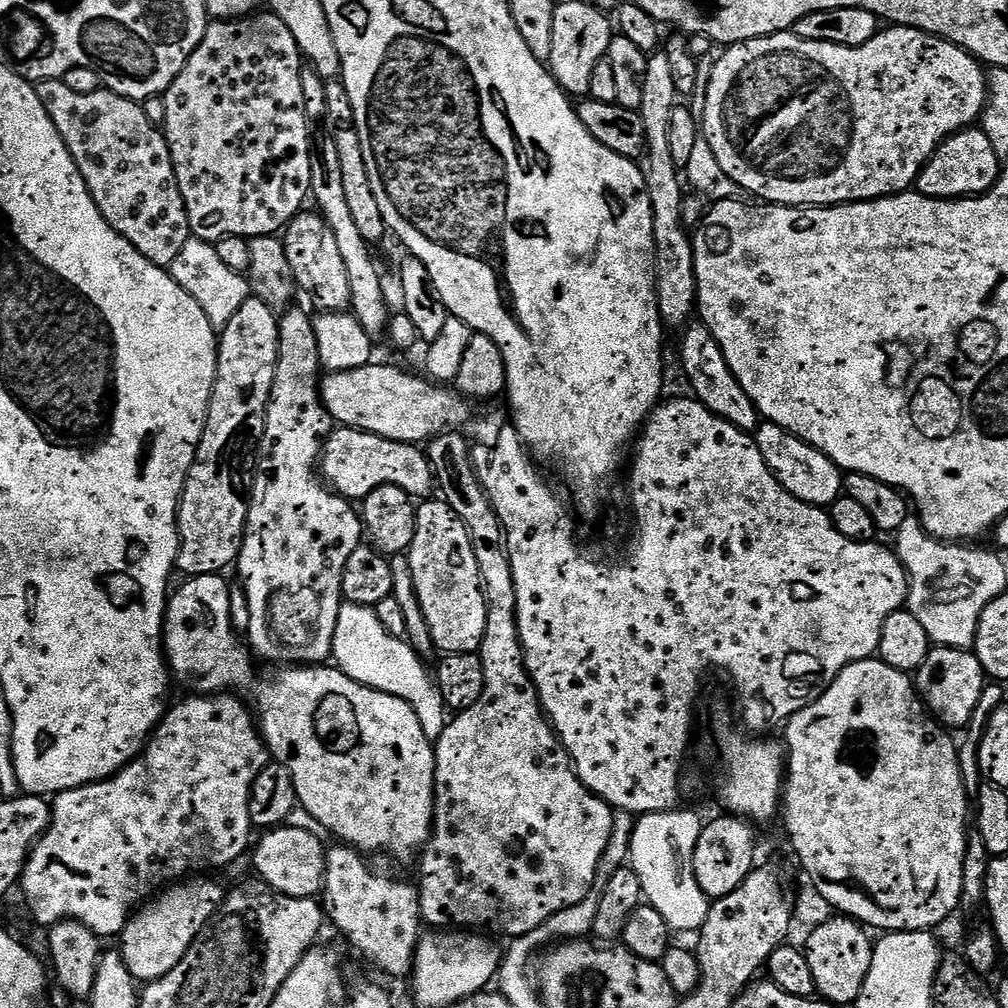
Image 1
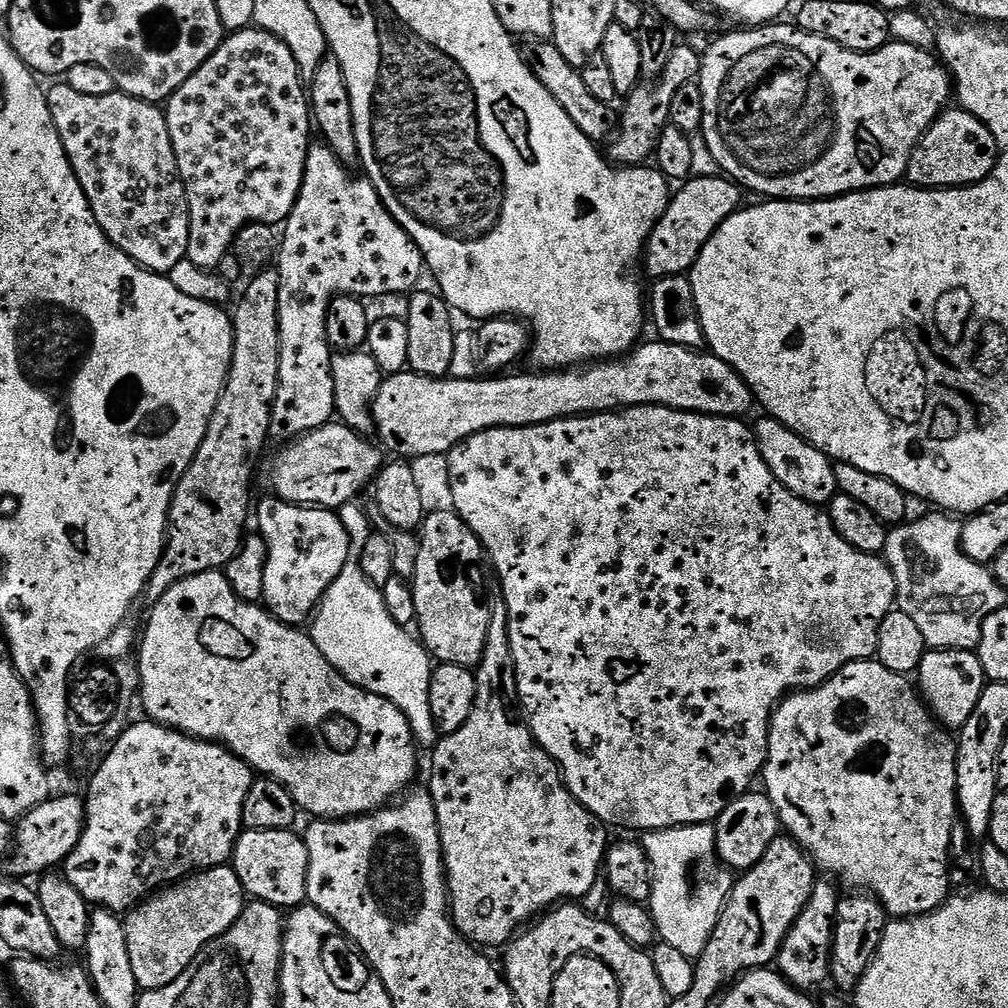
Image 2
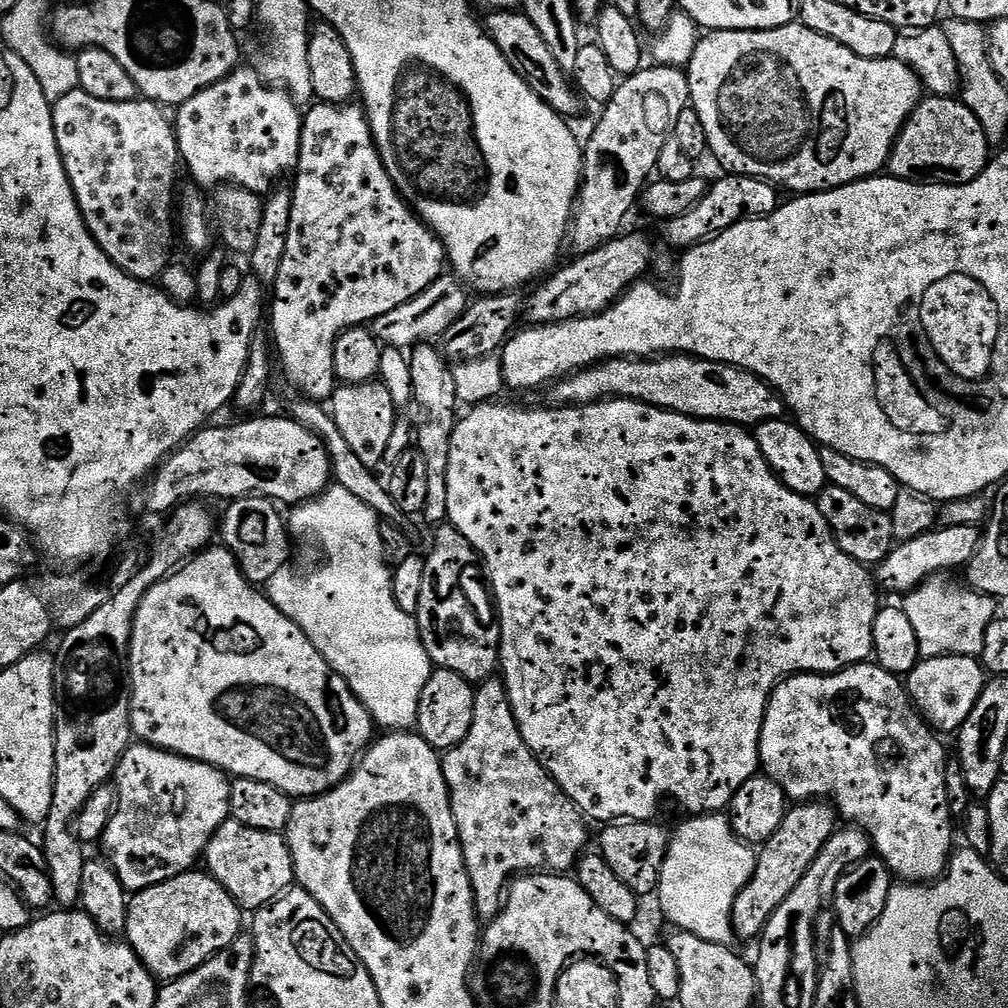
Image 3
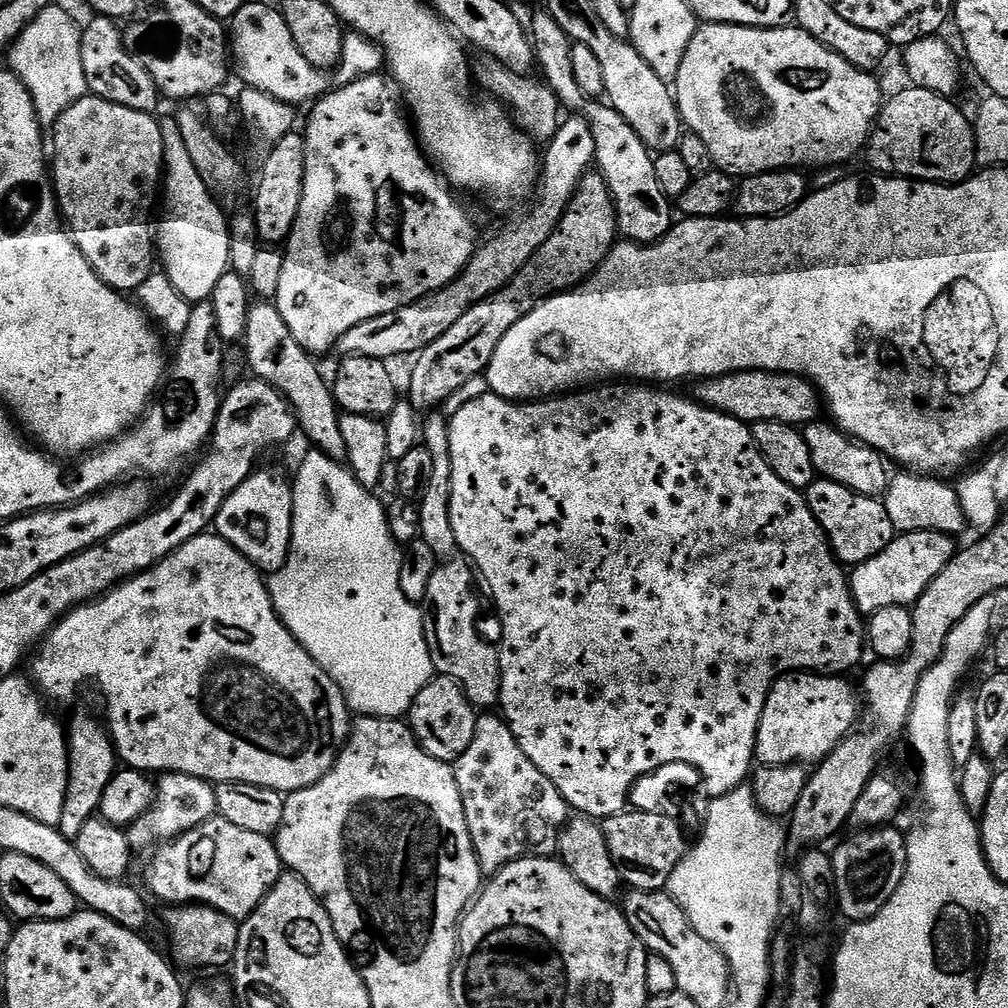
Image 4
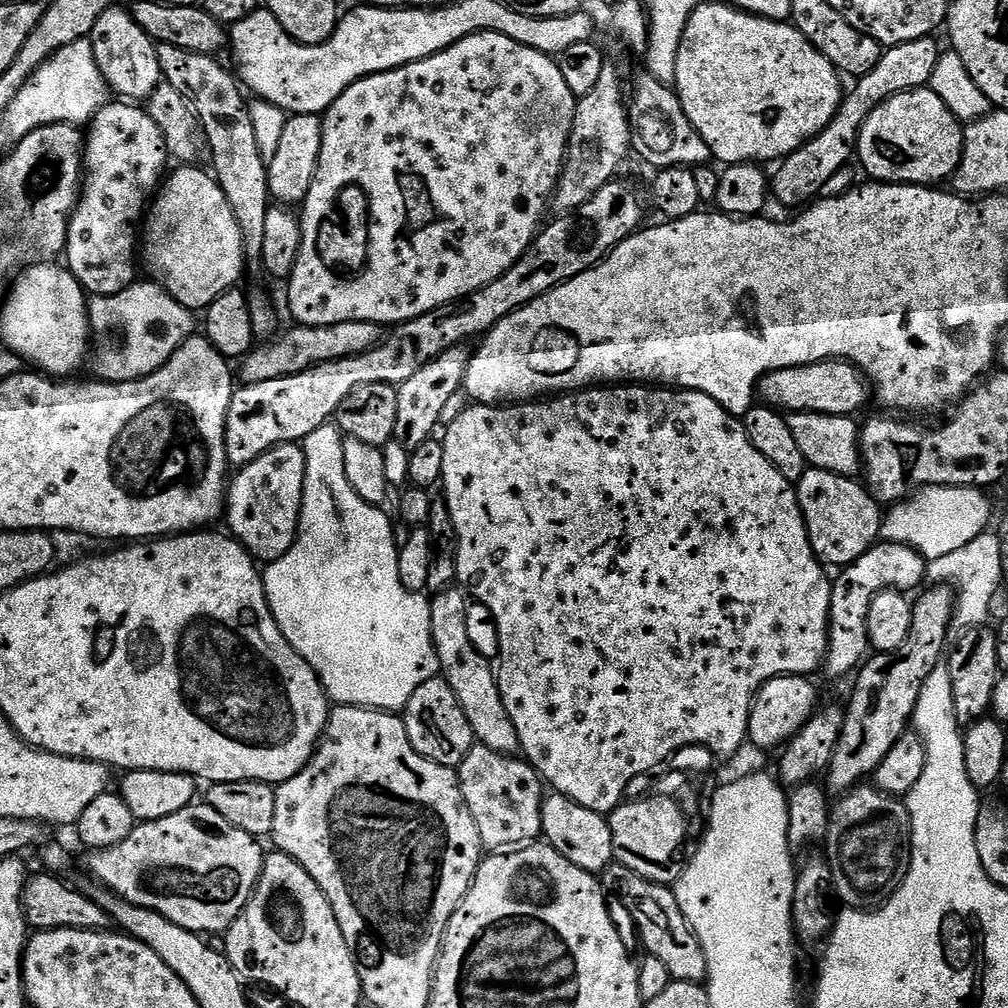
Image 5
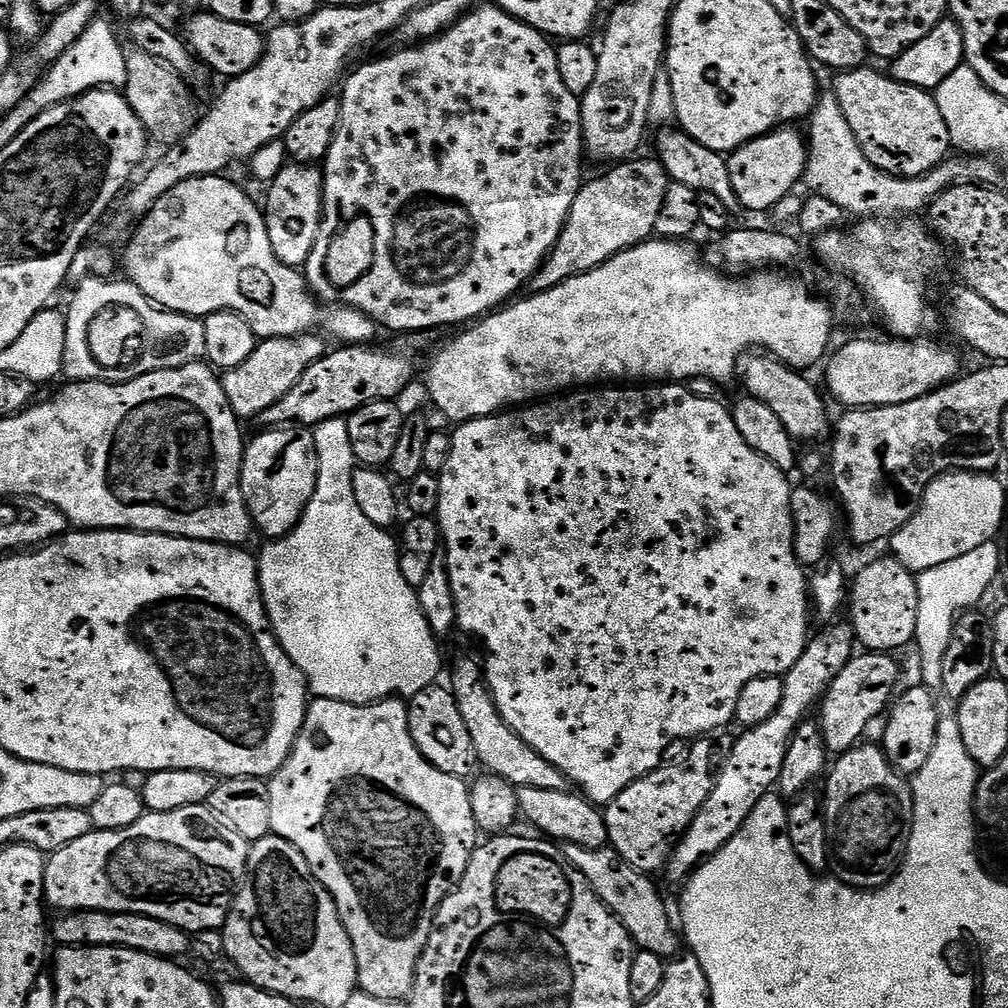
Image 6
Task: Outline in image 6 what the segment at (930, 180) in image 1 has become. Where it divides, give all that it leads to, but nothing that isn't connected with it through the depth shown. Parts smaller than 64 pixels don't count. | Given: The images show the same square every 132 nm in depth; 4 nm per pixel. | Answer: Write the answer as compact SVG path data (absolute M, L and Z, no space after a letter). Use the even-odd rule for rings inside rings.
M872 66L842 72L835 78L838 106L842 106L862 154L878 170L886 170L892 176L920 176L949 159L953 151L950 130L946 130L946 118L942 118L931 91L906 86L891 75L875 72Z

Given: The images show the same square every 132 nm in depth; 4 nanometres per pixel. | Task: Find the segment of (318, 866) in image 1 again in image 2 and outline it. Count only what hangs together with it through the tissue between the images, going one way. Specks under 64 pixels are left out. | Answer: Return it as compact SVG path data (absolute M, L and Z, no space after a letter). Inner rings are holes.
M282 830L241 831L232 852L231 868L237 872L245 893L281 910L299 908L308 898L308 851L303 835Z

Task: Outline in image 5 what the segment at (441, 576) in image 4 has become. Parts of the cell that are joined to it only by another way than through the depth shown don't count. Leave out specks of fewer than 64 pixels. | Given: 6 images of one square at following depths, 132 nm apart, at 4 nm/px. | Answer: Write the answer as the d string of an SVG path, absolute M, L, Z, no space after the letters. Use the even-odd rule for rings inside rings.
M445 590L437 592L431 601L432 643L436 645L436 656L440 660L442 679L450 686L450 690L454 690L454 694L466 714L466 722L470 722L470 730L472 731L473 737L485 748L500 752L504 756L513 755L520 747L520 739L510 722L510 714L502 702L500 681L497 673L494 671L493 665L492 668L488 665L487 658L472 645L472 640L468 637L468 620L464 617L463 594L465 595L465 593L463 591L460 591L461 593L456 591Z

